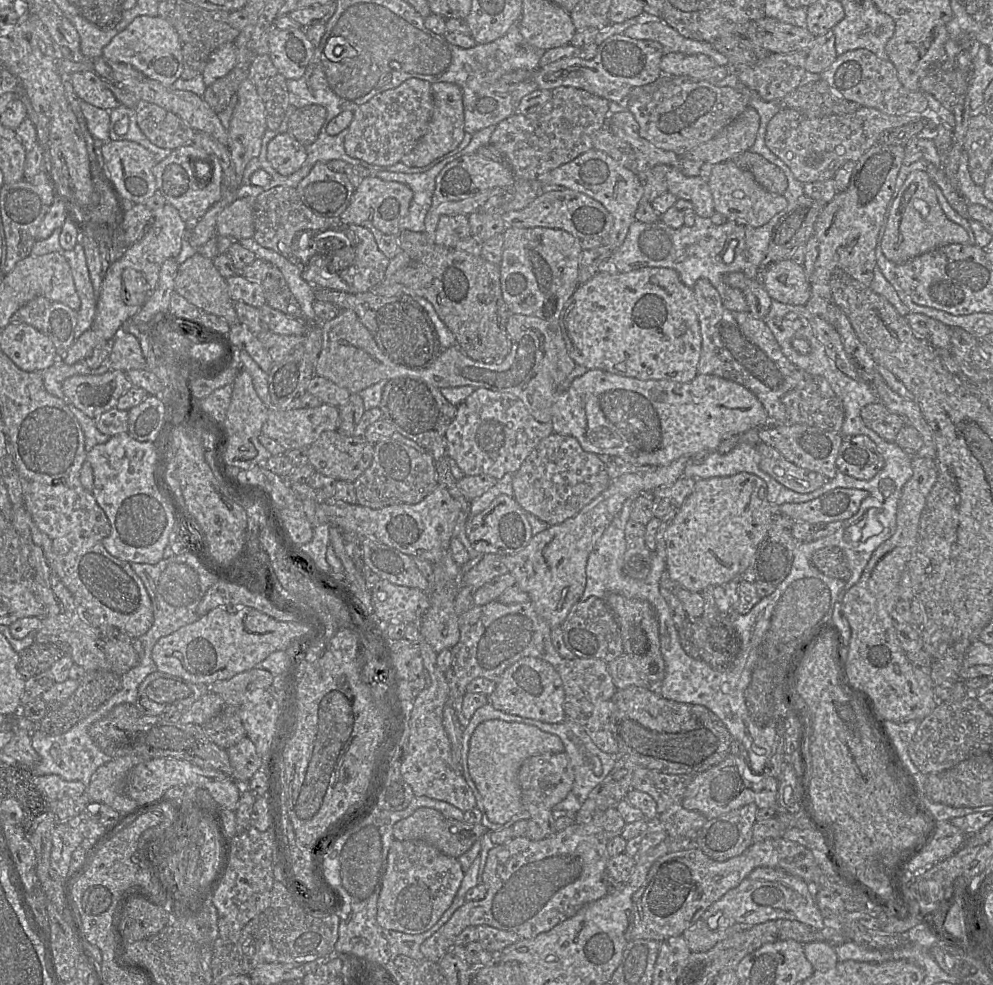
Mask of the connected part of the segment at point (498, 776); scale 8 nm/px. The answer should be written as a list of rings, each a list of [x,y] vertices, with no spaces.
[[[487,720],[479,724],[470,739],[467,764],[470,777],[482,797],[484,814],[489,821],[505,824],[524,811],[518,772],[527,758],[561,752],[564,752],[561,739],[536,726],[501,720]]]

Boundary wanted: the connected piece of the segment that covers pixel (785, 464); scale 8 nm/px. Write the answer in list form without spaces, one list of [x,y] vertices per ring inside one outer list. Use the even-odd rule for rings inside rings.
[[[759,443],[760,469],[786,488],[806,494],[823,486],[829,479],[785,459],[779,451],[764,443]]]

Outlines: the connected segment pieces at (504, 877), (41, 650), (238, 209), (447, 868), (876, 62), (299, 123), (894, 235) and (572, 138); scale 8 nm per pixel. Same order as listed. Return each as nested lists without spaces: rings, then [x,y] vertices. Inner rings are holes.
[[[597,814],[589,823],[578,824],[574,821],[564,830],[542,840],[517,837],[495,845],[488,853],[481,875],[481,883],[487,890],[486,896],[480,901],[466,901],[437,932],[420,945],[424,959],[439,963],[454,946],[456,937],[468,927],[490,926],[513,932],[520,939],[532,939],[571,918],[584,905],[607,895],[605,874],[609,857],[603,822],[604,814]]]
[[[37,643],[19,653],[18,671],[26,680],[46,670],[65,655],[70,655],[70,648],[65,643]]]
[[[236,199],[217,217],[217,236],[228,237],[234,241],[254,237],[253,218],[254,199]]]
[[[394,839],[388,851],[377,900],[378,924],[384,929],[407,934],[427,931],[450,907],[463,877],[464,872],[457,858],[444,855],[422,840]]]
[[[855,49],[838,56],[832,65],[821,73],[821,78],[840,96],[855,102],[861,107],[874,108],[890,116],[925,115],[928,101],[922,91],[909,91],[900,82],[895,66],[889,60],[879,59],[867,49]]]
[[[307,105],[297,108],[290,116],[288,133],[304,147],[318,138],[326,120],[326,109],[321,105]]]
[[[923,171],[910,173],[890,209],[881,241],[883,255],[895,265],[900,265],[946,245],[968,244],[968,239],[966,231],[951,222],[943,213],[928,174]]]
[[[561,86],[551,90],[549,100],[540,110],[529,113],[514,113],[499,122],[490,136],[490,145],[502,156],[503,162],[517,179],[537,180],[541,175],[572,161],[593,148],[593,134],[607,126],[609,101],[583,89]]]

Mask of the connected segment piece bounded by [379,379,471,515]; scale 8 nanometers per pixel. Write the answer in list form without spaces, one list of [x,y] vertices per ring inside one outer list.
[[[391,379],[384,387],[379,408],[383,419],[398,433],[415,441],[431,454],[435,463],[437,483],[445,486],[450,495],[460,503],[463,512],[469,515],[471,501],[458,488],[449,465],[446,431],[455,418],[457,407],[447,401],[439,388],[430,384],[414,379]]]

